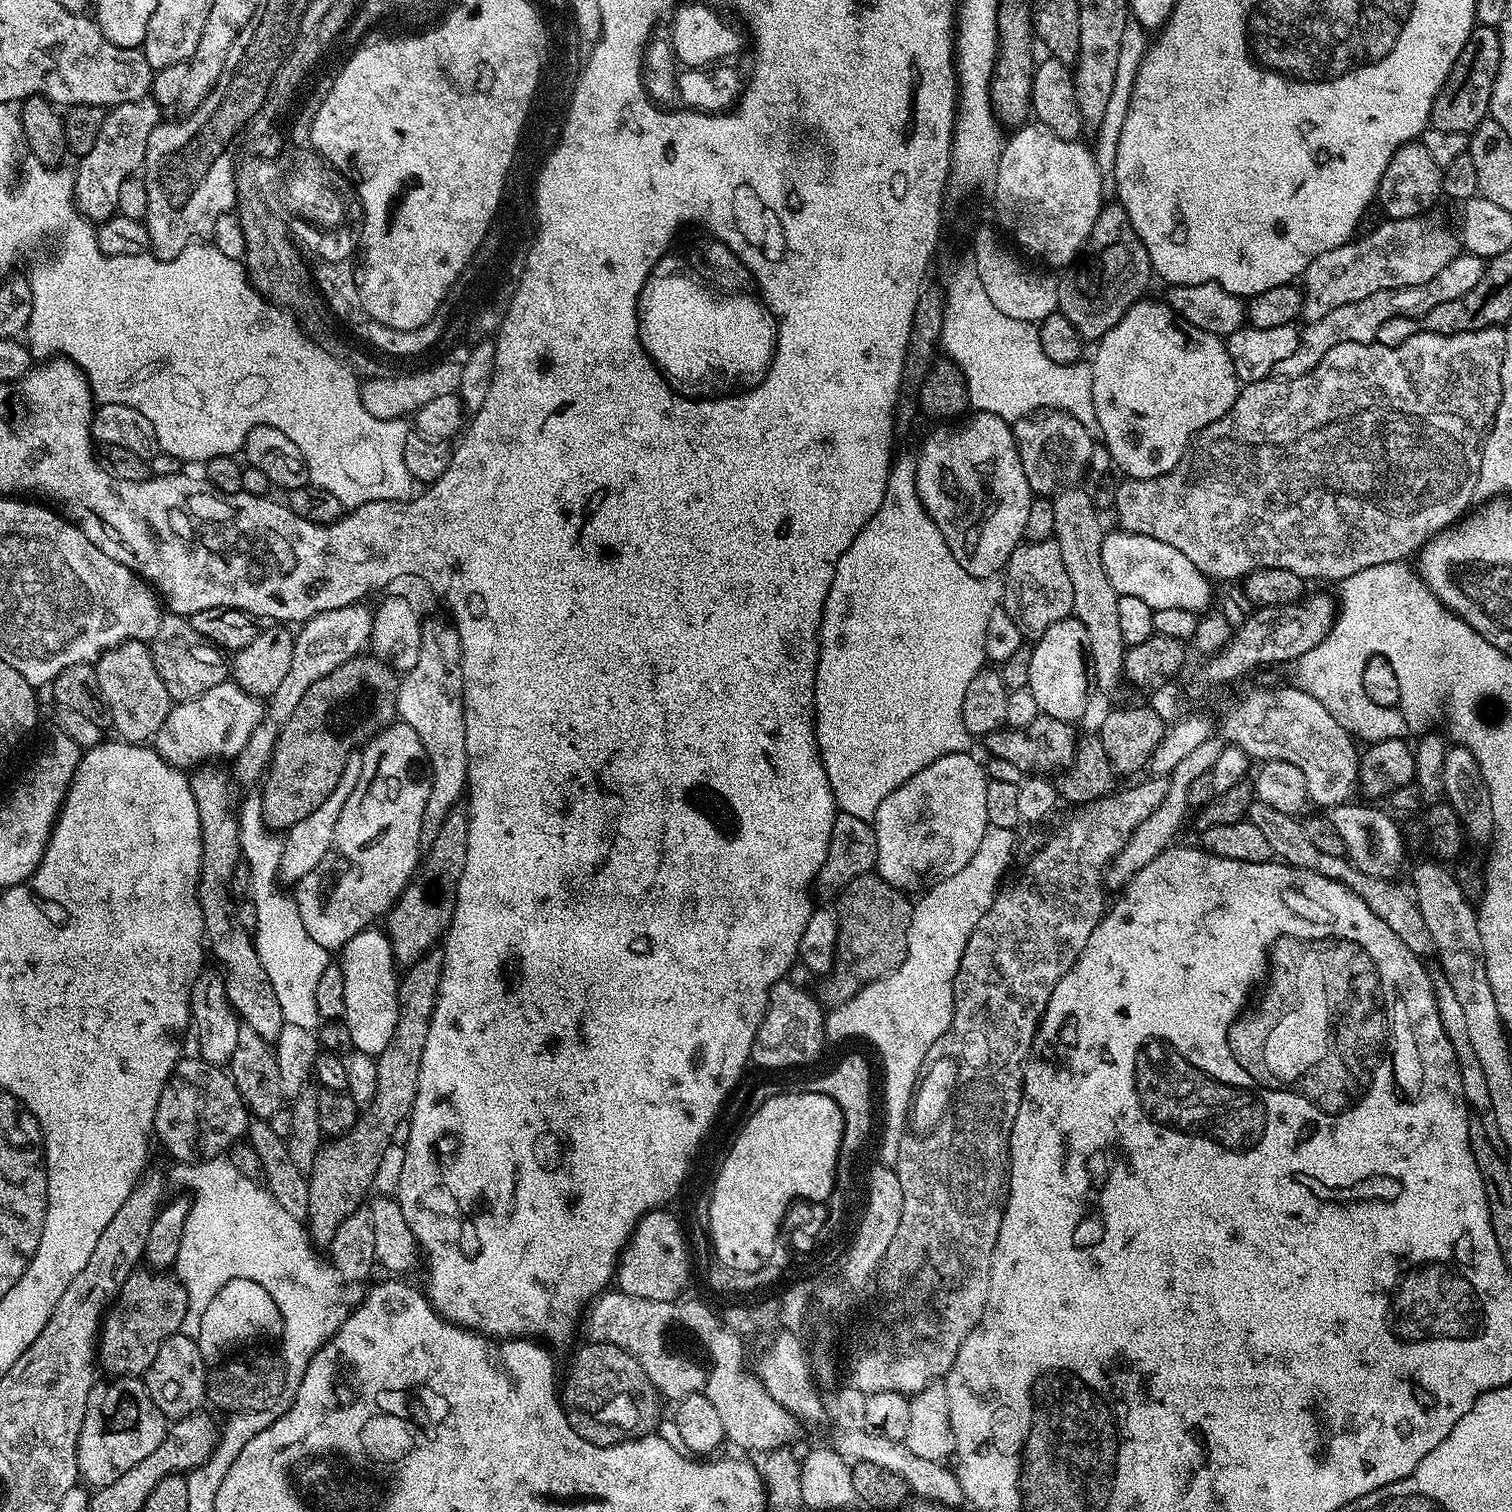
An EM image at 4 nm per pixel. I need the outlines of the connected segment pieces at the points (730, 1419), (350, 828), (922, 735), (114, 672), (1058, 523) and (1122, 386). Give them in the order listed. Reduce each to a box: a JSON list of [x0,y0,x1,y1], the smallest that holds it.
[[586,1290,802,1454],[294,722,432,950],[814,455,990,821],[94,640,174,745],[1051,486,1126,688],[1090,299,1238,480]]

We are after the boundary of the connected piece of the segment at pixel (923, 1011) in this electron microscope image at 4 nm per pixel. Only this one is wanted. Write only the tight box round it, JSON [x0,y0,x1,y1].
[824,827,1016,1112]

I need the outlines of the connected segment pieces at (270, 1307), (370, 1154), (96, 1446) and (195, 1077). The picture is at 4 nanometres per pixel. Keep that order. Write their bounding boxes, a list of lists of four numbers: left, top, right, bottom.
[[194,1278,283,1366],[306,950,444,1250],[76,1376,170,1489],[152,1058,250,1164]]

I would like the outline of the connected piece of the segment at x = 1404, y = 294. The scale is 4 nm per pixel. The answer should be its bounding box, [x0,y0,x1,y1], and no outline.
[1275,254,1486,378]

